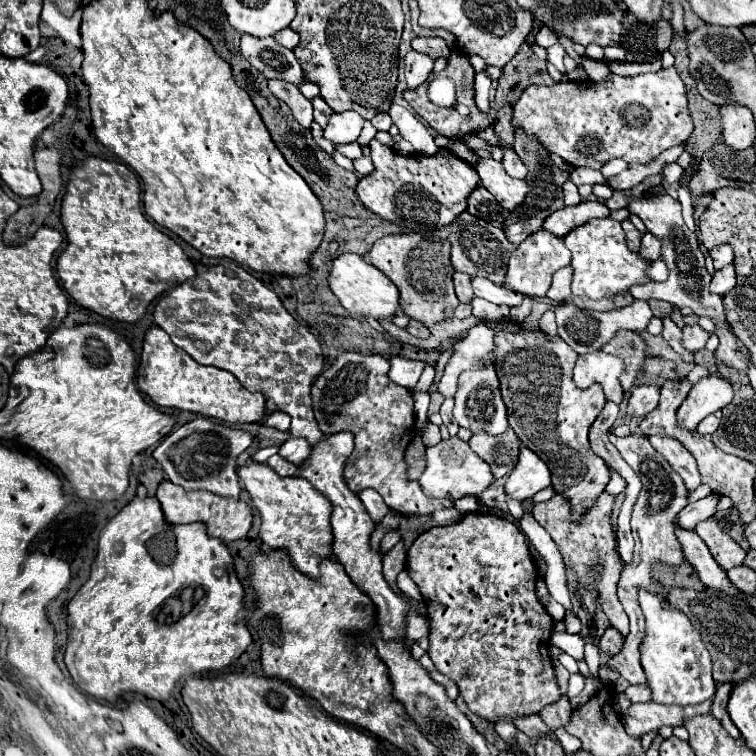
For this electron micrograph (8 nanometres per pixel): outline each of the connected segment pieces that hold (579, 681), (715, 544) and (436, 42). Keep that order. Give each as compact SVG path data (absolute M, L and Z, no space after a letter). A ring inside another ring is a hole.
M573 674L573 676L569 678L569 690L567 690L567 698L577 696L577 694L583 690L583 684L585 684L583 674Z
M715 518L699 522L695 526L695 532L701 536L701 540L707 544L711 556L725 572L743 564L747 552L719 528L719 522Z
M415 38L413 42L411 42L411 46L413 46L413 50L417 50L417 52L421 52L421 54L427 54L427 56L431 56L433 60L435 58L447 58L449 54L451 54L451 50L449 50L449 46L447 46L447 42L443 40L443 38Z

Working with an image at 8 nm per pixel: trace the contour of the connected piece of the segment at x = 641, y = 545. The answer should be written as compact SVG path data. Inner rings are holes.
M631 432L625 438L611 436L611 442L619 448L625 462L639 474L639 478L643 482L643 490L637 498L633 516L631 516L631 532L633 532L633 540L635 540L633 560L623 566L621 578L617 582L617 596L619 596L619 602L623 604L625 612L629 614L631 632L625 638L621 652L617 656L613 656L607 666L617 670L631 684L647 684L645 672L639 664L639 640L643 640L643 614L639 612L639 602L635 600L635 588L639 588L639 584L647 584L647 588L655 588L655 592L665 596L663 588L659 588L659 584L655 584L651 580L651 566L655 562L665 562L665 564L683 564L685 562L679 542L675 540L673 520L679 514L679 510L683 510L683 506L687 504L687 488L685 488L681 476L667 464L667 460L663 456L659 456L659 452L651 446L651 442L645 434Z

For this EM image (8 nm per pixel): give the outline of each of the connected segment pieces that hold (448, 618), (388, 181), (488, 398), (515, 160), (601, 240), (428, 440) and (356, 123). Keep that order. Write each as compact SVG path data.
M465 514L457 524L431 528L417 536L407 554L407 574L419 586L427 604L429 658L437 670L457 682L471 712L487 722L513 720L515 716L539 714L541 708L561 698L555 680L549 638L553 618L535 594L537 566L521 530L493 514Z
M371 140L369 148L375 172L359 180L357 196L371 212L385 220L405 224L413 232L425 234L451 224L461 212L467 210L467 198L477 188L479 176L475 168L459 160L455 154L437 152L435 156L403 156L377 140Z
M487 366L483 370L469 370L459 376L457 392L455 392L455 408L453 416L459 426L471 430L471 432L487 432L487 434L503 434L507 430L507 410L501 400L499 392L499 378L495 374L493 366Z
M505 150L503 166L505 166L505 170L507 170L509 176L519 176L519 180L525 180L525 176L527 176L527 166L519 160L519 156L517 156L513 150Z
M595 218L587 224L571 230L565 238L565 246L571 250L573 260L573 294L585 296L593 300L613 298L621 292L627 292L633 284L649 282L645 270L649 268L647 262L639 260L637 252L631 252L625 244L625 232L621 224L613 218Z
M429 422L429 430L425 430L425 432L421 434L421 438L423 438L425 446L435 446L435 444L439 444L439 442L441 442L439 426L435 426L435 424L431 424L431 422Z
M341 112L333 114L327 128L325 128L325 138L331 140L335 146L337 144L349 144L355 142L361 128L363 128L363 118L357 112Z

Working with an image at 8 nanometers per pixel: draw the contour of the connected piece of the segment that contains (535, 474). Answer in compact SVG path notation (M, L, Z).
M523 446L523 452L519 454L519 464L505 484L505 494L517 502L523 502L527 498L533 498L539 490L547 486L551 486L549 468L543 464L543 460L539 460L539 456L535 456L535 452Z

